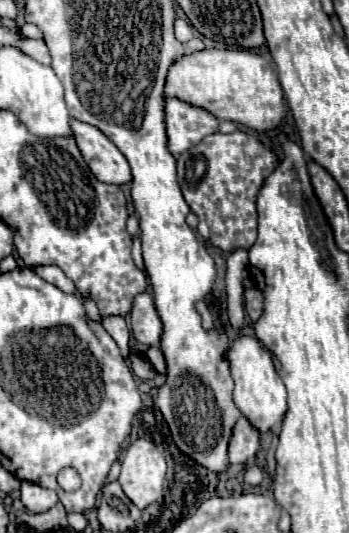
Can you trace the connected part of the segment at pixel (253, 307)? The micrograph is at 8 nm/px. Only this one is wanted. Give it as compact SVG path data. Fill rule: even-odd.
M245 290L244 292L245 310L250 316L250 320L258 320L262 314L262 306L264 306L264 298L258 290Z

